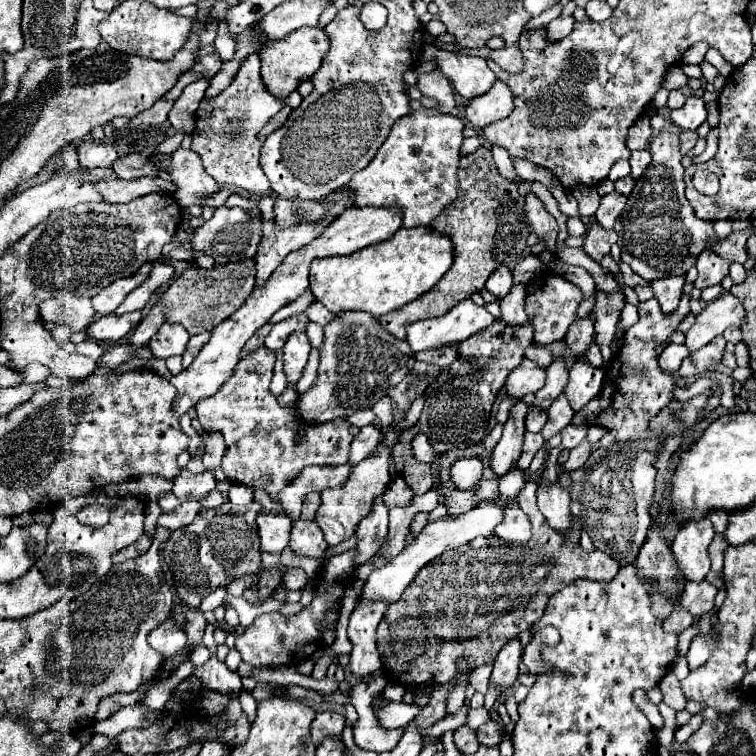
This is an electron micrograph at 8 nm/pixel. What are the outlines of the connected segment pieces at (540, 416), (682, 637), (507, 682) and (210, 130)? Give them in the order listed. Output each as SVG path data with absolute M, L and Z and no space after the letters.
M531 407L529 413L527 413L527 421L525 421L527 431L539 433L541 427L545 425L545 421L547 421L547 413L545 413L545 411L539 411L539 409L535 409L535 407Z
M693 625L693 627L687 627L683 633L679 633L679 655L687 655L691 644L691 639L697 635L697 627L699 625Z
M511 639L501 653L497 655L495 663L493 663L493 673L489 683L497 685L497 695L501 695L505 689L509 689L519 675L519 661L521 661L521 647L519 647L519 639Z
M253 53L245 59L233 83L223 89L217 97L203 99L195 111L195 131L191 149L201 157L205 171L223 187L239 187L253 195L267 195L269 183L259 167L259 151L263 143L257 139L257 133L263 125L281 111L285 103L271 93L267 93L259 77L259 55Z

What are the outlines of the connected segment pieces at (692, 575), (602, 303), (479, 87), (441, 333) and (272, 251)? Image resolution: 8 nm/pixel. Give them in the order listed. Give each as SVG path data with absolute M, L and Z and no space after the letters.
M709 519L687 521L679 527L677 537L671 545L673 559L677 569L687 581L703 581L709 573L709 553L707 547L715 537L713 525Z
M617 283L617 293L613 295L607 295L601 289L597 289L597 299L591 315L595 315L595 343L599 343L599 349L603 355L603 369L607 369L613 359L611 341L615 339L617 323L623 307L625 307L625 295L619 283Z
M425 45L425 51L437 57L439 69L463 99L475 99L487 93L497 81L495 73L487 67L485 59L481 57L467 57L461 53L437 49L433 45Z
M465 299L443 317L407 325L407 343L415 353L435 349L451 341L465 341L467 337L487 329L493 321L495 317L485 307L477 307L471 299Z
M263 219L263 239L255 255L257 265L257 287L261 287L269 275L281 265L281 261L299 247L311 243L315 235L321 235L329 223L301 223L299 227L289 227L279 231L275 221Z

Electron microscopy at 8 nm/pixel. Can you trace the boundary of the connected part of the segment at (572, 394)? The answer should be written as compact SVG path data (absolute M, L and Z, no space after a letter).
M577 361L569 371L569 383L563 389L563 395L567 395L575 411L581 411L595 395L599 395L603 389L603 379L603 369L597 369L585 361Z

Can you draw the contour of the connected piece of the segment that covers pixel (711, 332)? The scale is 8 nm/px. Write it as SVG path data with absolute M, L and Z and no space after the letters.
M723 293L719 299L707 303L695 317L695 323L685 331L685 347L689 351L705 347L709 341L723 335L727 327L741 327L745 321L743 315L743 305L731 293Z

